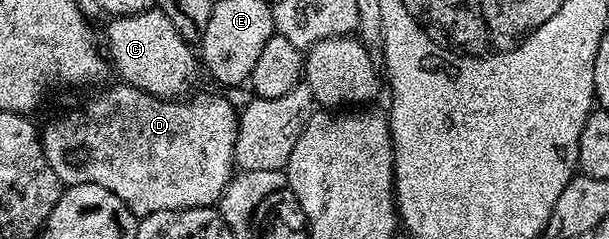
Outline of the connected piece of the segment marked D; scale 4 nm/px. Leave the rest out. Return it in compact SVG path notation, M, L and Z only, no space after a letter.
M115 82L112 88L100 87L98 90L100 92L95 92L87 101L84 102L80 108L71 108L68 112L63 112L60 116L55 116L47 125L42 125L41 128L41 139L43 142L43 153L45 158L49 162L49 166L53 166L53 174L57 174L57 178L65 186L70 186L73 184L92 184L93 186L105 186L105 190L111 191L113 194L117 194L117 198L121 198L121 202L125 202L125 206L129 206L129 210L137 218L142 218L148 216L149 214L157 214L158 212L164 212L165 210L181 210L182 208L210 208L214 205L220 198L221 194L225 190L225 186L231 180L233 175L233 169L235 168L235 143L237 142L237 130L239 129L239 112L237 108L234 108L229 101L223 96L195 96L192 95L190 98L164 98L162 96L151 96L148 92L142 92L141 89L135 88L131 84L124 84L122 82Z

